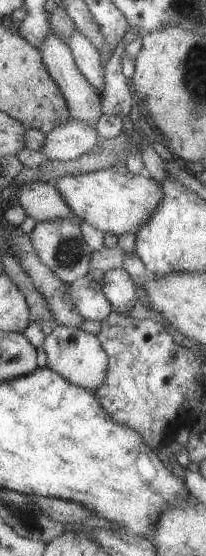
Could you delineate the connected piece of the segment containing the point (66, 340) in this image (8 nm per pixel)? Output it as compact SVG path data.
M54 325L51 334L45 337L43 346L47 355L47 367L60 374L68 383L94 393L107 376L108 356L98 336L81 329Z

